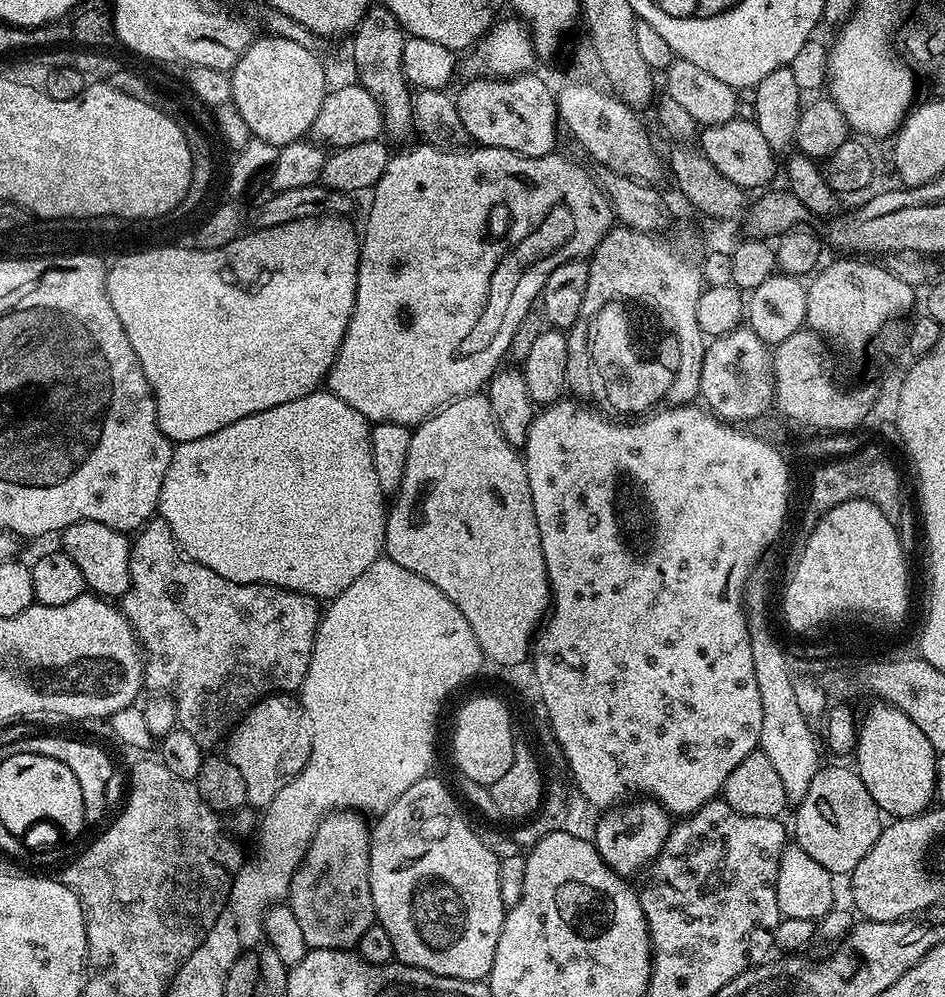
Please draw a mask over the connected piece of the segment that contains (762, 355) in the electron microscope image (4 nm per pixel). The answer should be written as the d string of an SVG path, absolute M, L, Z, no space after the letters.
M741 326L732 332L709 339L702 360L700 396L705 400L703 403L725 422L750 420L754 416L762 415L768 407L771 409L774 404L774 377L769 345L765 344L749 326Z

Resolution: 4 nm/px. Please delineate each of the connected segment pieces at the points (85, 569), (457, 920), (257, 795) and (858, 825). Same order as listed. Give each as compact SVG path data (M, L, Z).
M79 520L59 533L58 540L60 540L59 547L78 565L78 570L82 570L82 578L85 585L95 595L101 598L122 598L126 595L128 587L132 584L130 582L130 554L132 553L132 546L129 537L125 533L114 530L102 522Z
M429 774L422 777L406 794L402 794L384 812L379 813L377 824L371 825L370 831L372 841L370 842L370 894L376 907L375 923L381 924L390 934L390 942L394 942L396 960L401 964L409 964L411 968L421 968L427 972L433 972L446 978L458 978L459 980L483 981L492 973L494 966L494 950L498 946L498 934L502 934L502 922L506 911L504 904L504 888L500 885L500 867L502 861L490 852L480 841L480 833L476 828L468 825L464 817L461 801L453 792L436 777L436 774Z
M273 694L265 696L249 712L244 713L243 718L228 733L227 744L228 760L234 762L234 766L238 766L238 771L242 773L242 778L246 781L248 804L256 807L257 810L263 810L274 798L274 794L278 794L278 790L282 790L282 786L286 786L286 782L290 782L290 778L297 776L306 766L312 749L312 728L308 725L304 708L295 695Z
M821 767L814 774L814 782L810 782L810 790L806 790L806 798L799 800L795 808L795 844L806 850L806 854L833 877L851 874L880 837L881 810L874 798L870 798L870 790L866 790L862 778L851 767Z

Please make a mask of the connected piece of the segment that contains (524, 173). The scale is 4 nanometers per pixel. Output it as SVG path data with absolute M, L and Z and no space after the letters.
M424 144L413 152L393 155L389 159L382 178L370 192L372 205L368 208L364 232L362 228L354 310L342 346L326 377L327 391L354 406L354 410L358 410L358 414L370 422L415 426L450 401L479 393L487 385L501 367L500 359L509 355L514 330L518 330L522 318L526 318L526 314L533 309L535 304L532 303L541 299L546 278L566 262L591 257L604 235L614 227L614 213L608 193L598 180L596 184L595 178L582 165L560 155L520 156L505 148L483 146L472 146L469 152L443 152L432 144Z

